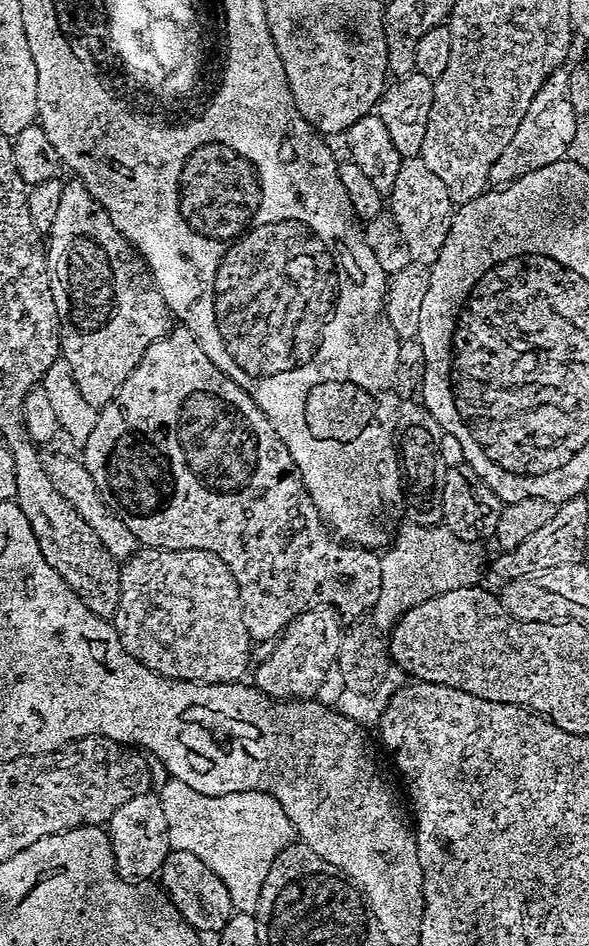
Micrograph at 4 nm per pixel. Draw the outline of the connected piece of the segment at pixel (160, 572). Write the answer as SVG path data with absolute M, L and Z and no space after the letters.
M144 550L127 561L123 568L124 576L122 572L122 587L119 589L118 598L122 604L124 602L124 617L118 620L118 631L120 640L124 644L124 651L133 656L137 662L146 665L150 670L159 672L167 680L185 680L195 684L235 684L243 681L244 675L249 675L248 659L252 656L254 642L248 636L246 630L246 609L240 597L240 587L234 578L234 574L226 566L226 562L222 562L222 558L202 550L178 550L177 552Z

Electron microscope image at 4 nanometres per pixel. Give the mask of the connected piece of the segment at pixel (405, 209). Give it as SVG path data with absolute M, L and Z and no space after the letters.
M408 158L401 163L398 178L394 178L394 190L390 193L390 215L398 222L406 237L413 261L431 266L446 246L446 234L450 234L454 205L446 190L446 182L426 166L422 158Z

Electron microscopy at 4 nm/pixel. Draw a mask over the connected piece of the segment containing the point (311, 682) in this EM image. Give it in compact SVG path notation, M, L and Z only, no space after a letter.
M321 606L310 608L307 612L301 612L286 631L275 641L274 649L270 656L257 668L255 667L252 679L255 687L264 695L276 702L303 702L319 697L320 687L328 676L328 671L333 671L334 665L340 659L342 639L340 640L341 617L335 608Z

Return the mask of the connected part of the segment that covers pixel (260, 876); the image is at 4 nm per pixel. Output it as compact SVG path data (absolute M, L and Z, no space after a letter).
M170 778L166 782L158 795L167 818L169 847L199 856L226 883L233 909L237 913L256 914L262 890L271 877L272 863L294 836L281 804L260 789L206 795L180 779Z

